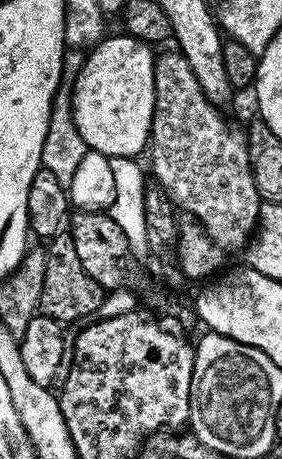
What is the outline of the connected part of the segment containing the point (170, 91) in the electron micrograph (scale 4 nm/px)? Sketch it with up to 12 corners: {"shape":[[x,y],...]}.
{"shape":[[153,60],[152,178],[244,248],[263,202],[245,131],[191,65]]}

